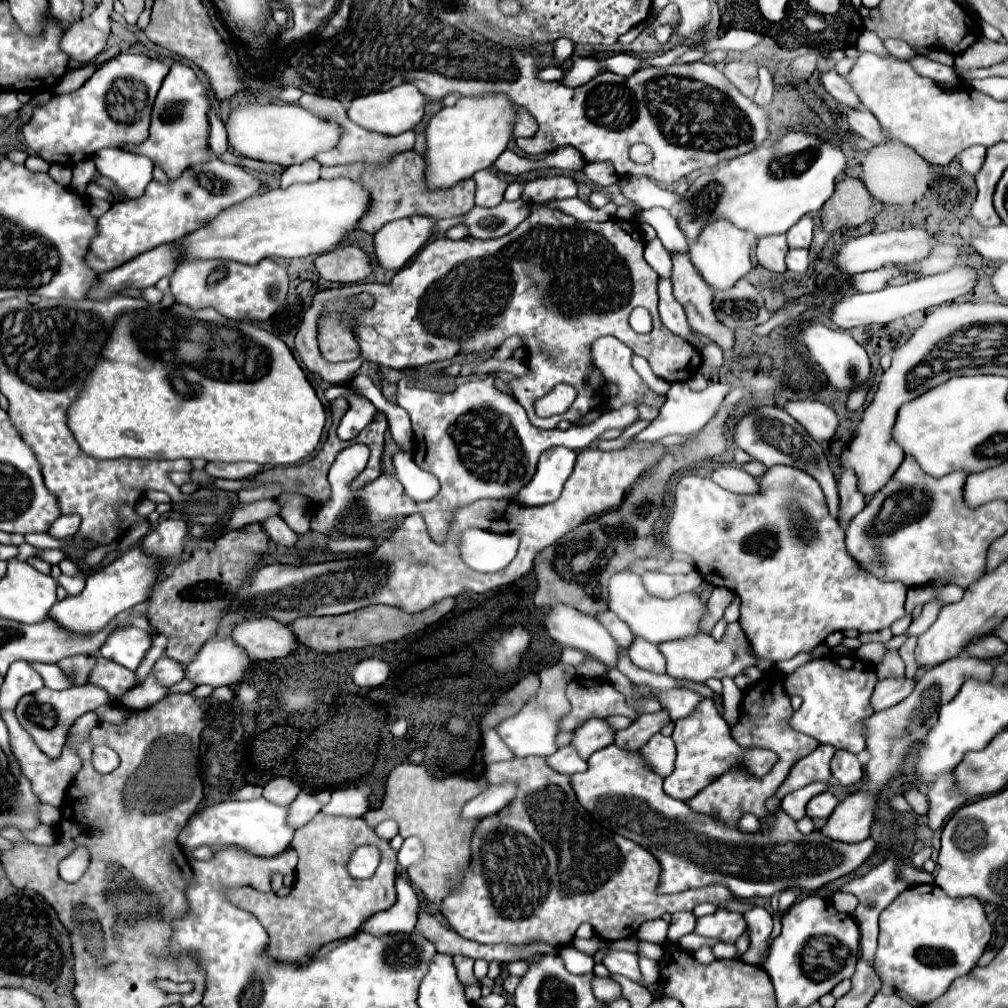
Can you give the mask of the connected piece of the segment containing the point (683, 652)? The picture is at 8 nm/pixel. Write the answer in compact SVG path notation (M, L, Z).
M733 622L727 626L727 632L721 642L715 642L709 634L697 634L687 636L681 640L663 642L657 646L665 660L667 660L667 674L673 678L689 678L695 682L705 682L709 678L723 678L723 676L739 676L747 666L755 664L755 658L747 652L747 638L739 626L739 622Z

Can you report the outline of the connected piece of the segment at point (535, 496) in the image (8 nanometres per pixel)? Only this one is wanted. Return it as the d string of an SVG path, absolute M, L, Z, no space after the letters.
M563 446L545 450L539 456L539 464L533 480L525 488L521 488L521 492L509 496L507 500L515 500L525 506L541 506L555 502L563 490L565 480L573 472L575 456L577 456L575 450Z

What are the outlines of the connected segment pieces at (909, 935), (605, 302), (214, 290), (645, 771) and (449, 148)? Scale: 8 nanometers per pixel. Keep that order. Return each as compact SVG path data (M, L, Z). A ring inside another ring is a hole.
M917 884L901 892L879 916L879 946L875 952L875 972L883 980L883 986L903 992L905 996L927 1004L939 998L949 984L965 976L977 966L991 938L991 924L987 922L983 904L977 898L949 898L935 884Z
M541 208L533 210L529 218L517 226L511 234L495 238L495 240L447 240L437 238L425 244L417 256L409 262L411 266L401 268L389 284L351 284L341 288L331 288L315 294L313 306L305 312L305 318L295 334L295 350L299 352L303 364L309 372L319 374L325 382L339 384L349 374L353 374L363 360L405 370L417 368L431 362L449 360L455 354L483 354L493 352L503 346L503 342L511 336L519 336L525 342L525 364L529 368L527 374L517 376L509 382L509 388L517 402L525 408L529 422L537 428L555 428L561 420L575 422L583 414L601 406L603 396L593 392L593 388L585 388L585 376L593 372L595 364L591 358L591 344L601 336L615 336L625 342L635 354L643 356L655 376L667 382L685 382L693 372L701 366L701 354L687 344L683 338L669 332L657 312L657 274L643 258L643 234L637 224L627 220L607 220L607 222L577 222L573 216L563 214L561 210ZM359 294L373 296L375 304L371 310L361 310L353 316L353 332L359 342L359 356L349 362L327 362L319 354L317 346L317 320L327 312L329 316L343 318L353 306L353 298ZM643 306L651 312L653 330L649 334L627 332L627 320L633 308ZM557 384L571 384L577 390L577 400L571 408L559 416L539 418L535 414L535 402L549 394Z
M271 258L261 260L259 264L247 266L229 260L191 260L179 264L171 276L171 294L177 302L197 310L197 308L215 308L231 320L251 320L265 322L269 320L285 302L287 296L287 272Z
M607 746L597 750L589 758L589 768L581 774L571 776L571 788L577 796L577 802L605 828L609 828L615 834L621 834L639 846L647 848L661 864L661 882L659 892L671 894L681 892L689 888L699 888L705 884L717 884L723 882L731 894L737 898L769 898L775 892L781 892L789 886L797 886L809 892L815 892L817 888L825 886L831 880L837 880L855 868L859 868L873 852L875 842L871 838L859 842L859 844L841 844L835 840L825 838L819 830L813 830L811 834L801 834L795 828L795 820L791 820L783 810L773 814L773 822L769 826L769 834L757 832L757 834L743 834L737 828L725 828L723 824L715 822L709 816L695 814L685 802L675 800L663 792L663 778L655 774L645 762L641 762L641 756L637 752L627 752L617 746Z
M461 96L455 106L441 108L425 128L425 182L429 190L449 190L475 172L493 166L511 140L517 108L507 96Z

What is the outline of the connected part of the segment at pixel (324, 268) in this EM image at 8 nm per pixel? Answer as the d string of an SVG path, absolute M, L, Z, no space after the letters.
M337 246L315 258L317 274L329 282L359 282L371 274L371 264L363 250L355 246Z

